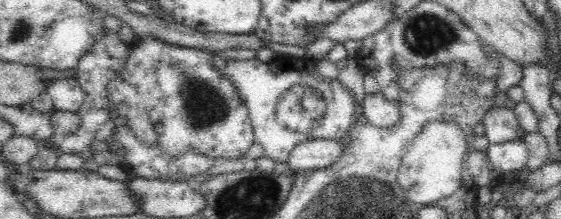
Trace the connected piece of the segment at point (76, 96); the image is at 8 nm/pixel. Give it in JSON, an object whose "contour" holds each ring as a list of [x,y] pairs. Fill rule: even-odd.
{"contour":[[[76,77],[53,80],[45,92],[50,94],[57,110],[77,113],[84,101],[84,92]]]}

